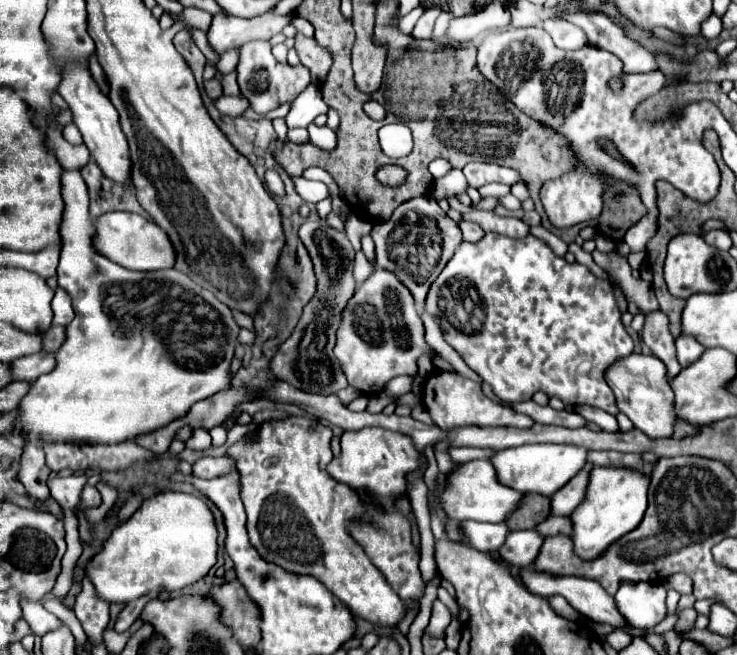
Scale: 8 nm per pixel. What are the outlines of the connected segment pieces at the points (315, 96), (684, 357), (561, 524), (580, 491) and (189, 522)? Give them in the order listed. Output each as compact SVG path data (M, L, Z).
M309 85L301 95L297 95L297 99L291 103L289 113L285 115L285 123L289 129L295 127L307 127L317 115L327 114L329 107L321 97L319 87Z
M681 335L675 339L675 357L681 367L691 365L695 359L701 357L703 351L705 351L705 347L699 345L691 335Z
M549 517L539 527L535 527L539 535L553 537L553 535L569 535L571 533L571 519L569 517Z
M587 463L579 475L575 475L567 485L563 485L563 489L559 489L551 497L551 515L571 515L571 511L583 501L591 467L593 465Z
M165 491L165 493L157 493L157 495L149 497L149 499L145 499L145 501L141 503L141 507L139 507L139 509L137 509L137 511L135 511L135 513L133 513L123 525L119 525L119 527L115 527L115 529L111 531L109 539L103 541L101 551L99 551L99 553L97 553L87 565L85 565L85 577L91 577L91 583L93 583L95 591L97 591L97 595L99 595L103 601L107 601L107 603L129 603L129 601L133 601L133 599L137 599L137 597L149 595L151 591L157 591L157 593L161 593L161 591L163 591L163 593L181 591L183 587L187 587L187 585L199 581L203 575L207 575L207 571L209 571L215 563L217 563L217 529L215 529L213 515L211 515L209 507L205 505L205 501L201 501L201 499L195 497L195 495Z

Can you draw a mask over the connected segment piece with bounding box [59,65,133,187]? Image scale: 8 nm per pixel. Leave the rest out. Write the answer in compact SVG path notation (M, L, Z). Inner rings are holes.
M69 65L61 83L59 83L59 95L65 99L73 113L73 123L83 135L83 143L87 145L93 161L99 165L103 175L115 183L131 185L131 157L127 151L127 139L123 135L123 129L119 127L119 113L115 111L115 105L109 101L107 95L99 91L95 81L89 75L89 69L79 65Z

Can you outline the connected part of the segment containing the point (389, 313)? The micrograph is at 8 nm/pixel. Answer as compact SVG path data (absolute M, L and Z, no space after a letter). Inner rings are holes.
M377 269L351 297L343 309L339 331L335 331L335 357L351 387L363 395L381 393L385 383L397 375L417 375L417 359L427 351L423 323L415 311L409 289L389 271Z

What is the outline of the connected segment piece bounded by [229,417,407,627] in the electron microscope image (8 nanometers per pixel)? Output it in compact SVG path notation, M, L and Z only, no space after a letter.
M285 417L263 423L259 427L257 443L247 443L241 439L229 449L229 455L237 459L237 471L241 473L241 501L247 511L249 539L265 561L281 565L287 571L313 575L319 579L355 617L367 619L377 627L397 627L407 615L407 603L395 595L385 575L371 563L363 547L359 547L359 543L355 543L347 531L349 521L367 523L367 511L361 497L349 485L331 479L325 465L321 465L321 461L329 463L333 459L331 439L333 433L319 421L307 417Z

